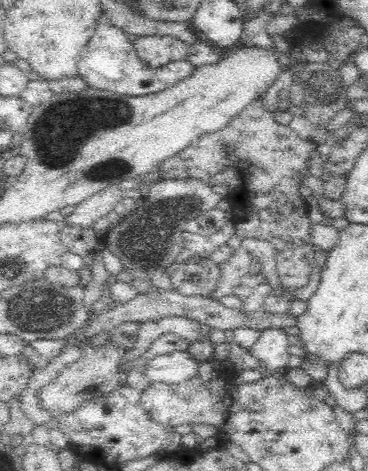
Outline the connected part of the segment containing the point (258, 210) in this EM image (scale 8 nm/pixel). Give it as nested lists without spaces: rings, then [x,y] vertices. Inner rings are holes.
[[[259,99],[247,105],[222,130],[200,135],[183,151],[166,159],[157,167],[160,177],[164,179],[199,179],[214,185],[229,185],[227,199],[232,207],[235,234],[242,241],[244,238],[258,238],[269,241],[275,248],[277,275],[281,286],[287,290],[301,289],[309,281],[309,275],[315,267],[313,244],[311,241],[308,205],[299,193],[301,181],[309,175],[309,157],[316,151],[316,144],[301,139],[289,125],[275,120],[275,114],[261,106]]]

